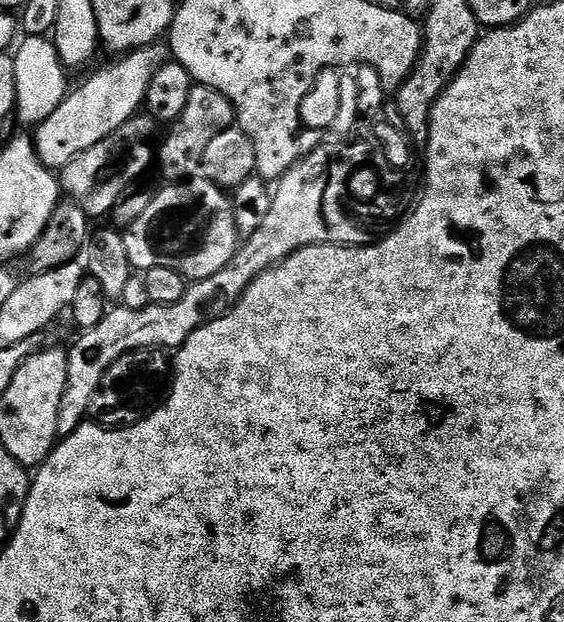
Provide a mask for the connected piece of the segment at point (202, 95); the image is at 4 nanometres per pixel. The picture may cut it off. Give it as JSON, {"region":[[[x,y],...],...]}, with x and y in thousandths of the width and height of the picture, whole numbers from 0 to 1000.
{"region":[[[342,133],[337,145],[337,158],[330,158],[330,177],[303,201],[298,220],[280,232],[280,270],[298,293],[324,293],[339,289],[362,268],[365,254],[365,235],[372,235],[372,227],[397,212],[402,206],[413,204],[418,198],[418,178],[401,158],[387,145],[379,145],[363,135]]]}

